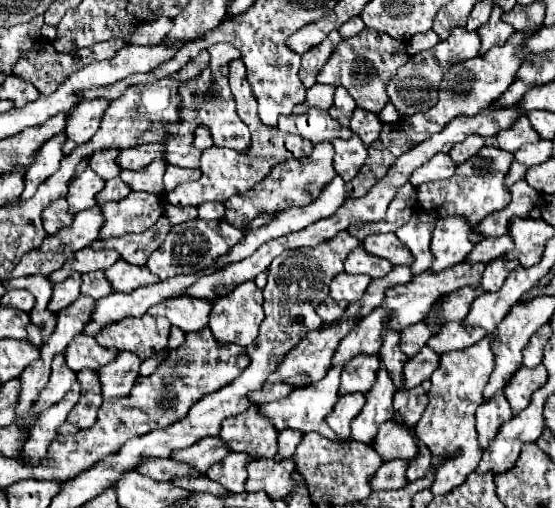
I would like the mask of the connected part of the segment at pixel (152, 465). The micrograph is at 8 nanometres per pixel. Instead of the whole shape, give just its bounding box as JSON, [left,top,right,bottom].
[136,457,202,481]

